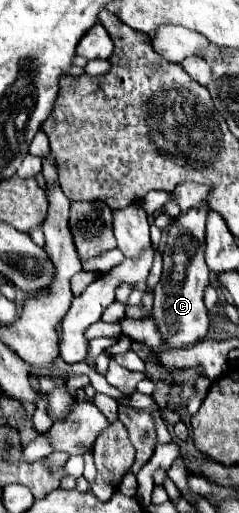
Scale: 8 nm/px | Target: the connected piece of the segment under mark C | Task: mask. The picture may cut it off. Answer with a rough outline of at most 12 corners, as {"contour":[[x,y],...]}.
{"contour":[[207,202],[167,232],[151,320],[163,344],[209,330]]}

